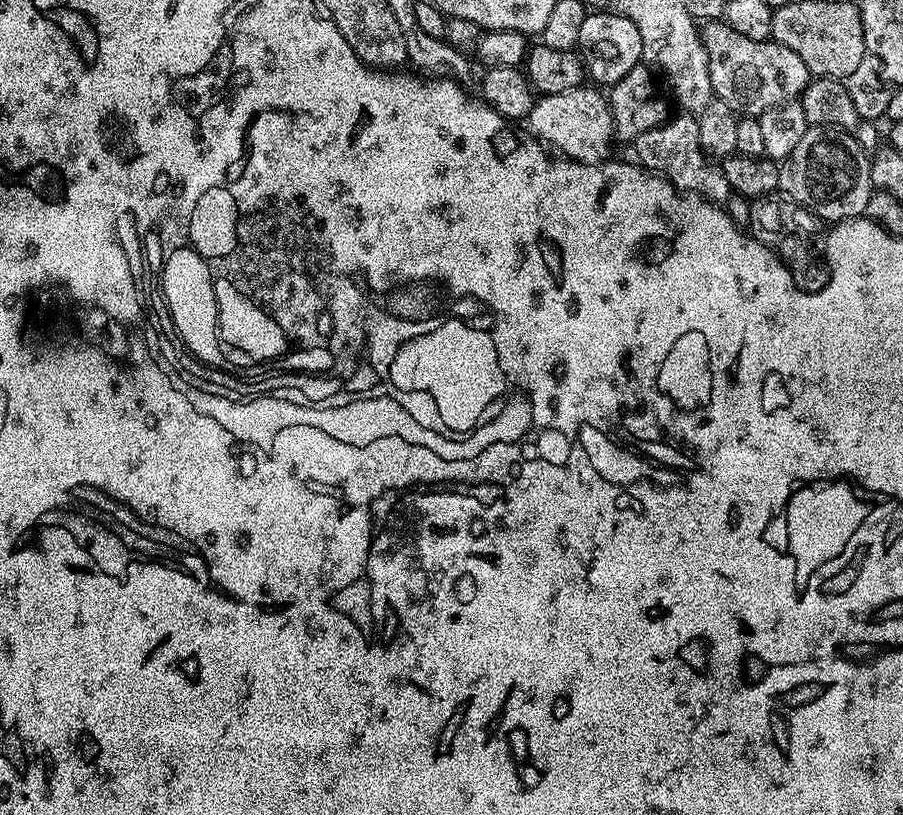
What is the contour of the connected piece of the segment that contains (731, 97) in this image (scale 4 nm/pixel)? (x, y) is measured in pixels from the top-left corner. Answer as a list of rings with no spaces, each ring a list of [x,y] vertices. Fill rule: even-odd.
[[[708,22],[699,29],[710,66],[710,86],[715,99],[721,100],[740,118],[759,118],[766,110],[792,102],[804,93],[810,79],[806,62],[769,38],[751,40],[738,34],[726,22]]]

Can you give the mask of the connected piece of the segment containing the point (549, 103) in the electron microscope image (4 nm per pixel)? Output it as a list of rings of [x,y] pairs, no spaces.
[[[592,86],[566,90],[562,94],[540,96],[526,119],[527,131],[545,145],[557,148],[561,157],[580,164],[599,164],[609,159],[608,147],[614,144],[612,110],[605,93]]]

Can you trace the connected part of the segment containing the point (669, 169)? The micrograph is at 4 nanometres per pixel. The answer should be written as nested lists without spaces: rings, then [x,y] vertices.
[[[692,114],[679,115],[673,120],[672,117],[665,119],[664,123],[646,130],[646,134],[637,138],[634,141],[637,156],[635,159],[640,167],[664,177],[685,194],[699,196],[701,200],[727,201],[730,189],[726,182],[726,174],[719,163],[710,162],[709,157],[705,155],[700,145],[697,117]]]

